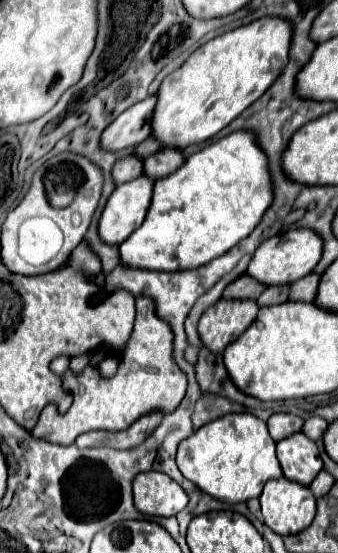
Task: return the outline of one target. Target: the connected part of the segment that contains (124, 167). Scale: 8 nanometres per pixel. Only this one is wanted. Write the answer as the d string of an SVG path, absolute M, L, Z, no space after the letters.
M126 155L126 157L118 159L114 163L114 169L112 169L112 177L114 177L116 185L132 181L132 179L140 177L142 173L144 173L142 171L142 161L136 155Z

